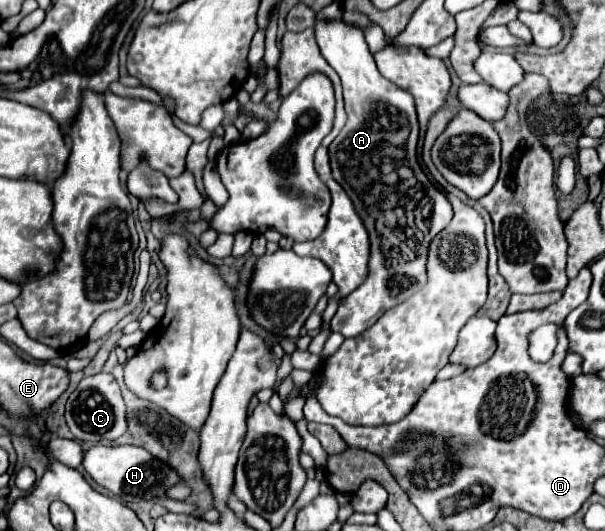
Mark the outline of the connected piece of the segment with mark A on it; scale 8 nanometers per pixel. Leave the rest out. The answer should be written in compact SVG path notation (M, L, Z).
M316 18L314 34L322 56L342 80L348 114L344 128L330 144L332 176L354 202L372 244L368 278L340 302L330 322L332 332L356 338L382 312L404 302L424 286L428 244L452 220L452 206L418 166L416 146L420 130L412 94L378 72L362 30L344 20Z

